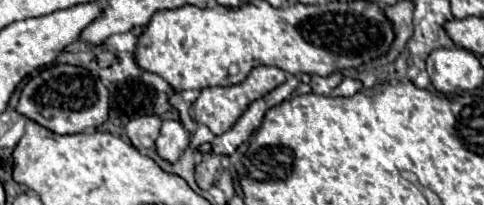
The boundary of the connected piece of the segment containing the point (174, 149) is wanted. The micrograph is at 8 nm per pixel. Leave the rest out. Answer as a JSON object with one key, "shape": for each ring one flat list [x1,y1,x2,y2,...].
{"shape":[[174,120,162,122,162,130,160,130,160,136,156,140,158,156,162,156,170,164,174,164,184,154,188,144,190,144,188,132,184,130,184,126,180,122,174,122]]}

